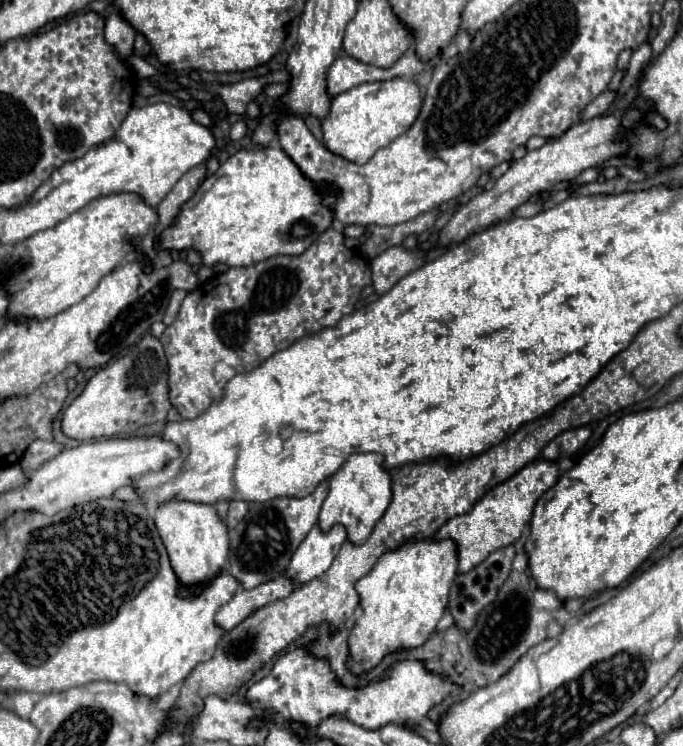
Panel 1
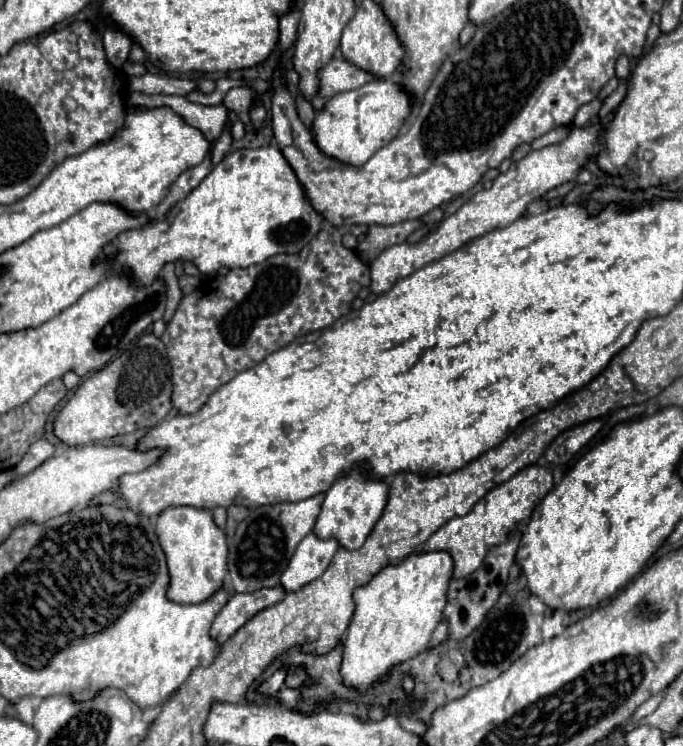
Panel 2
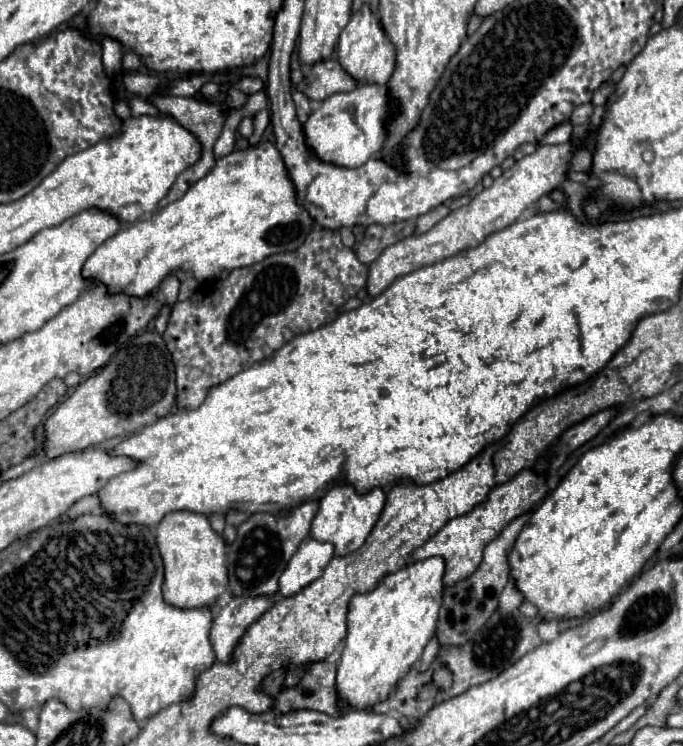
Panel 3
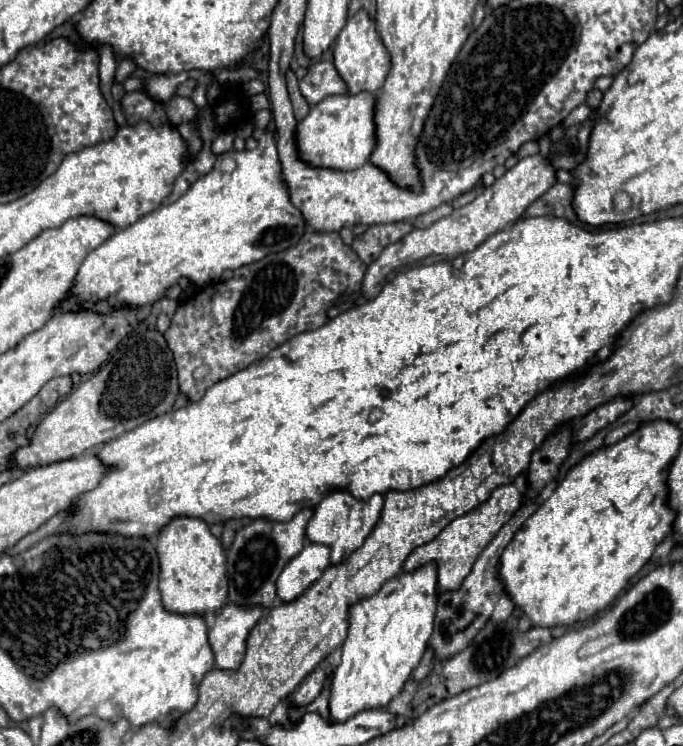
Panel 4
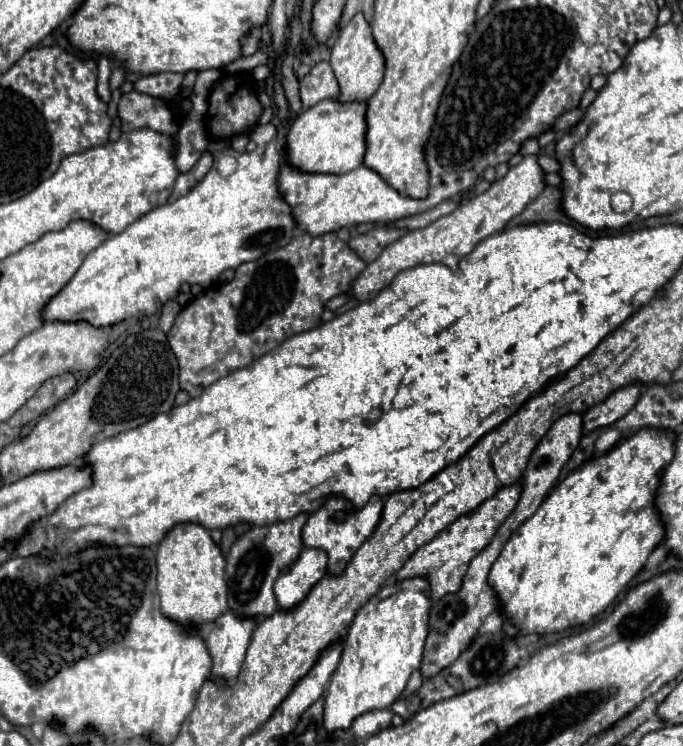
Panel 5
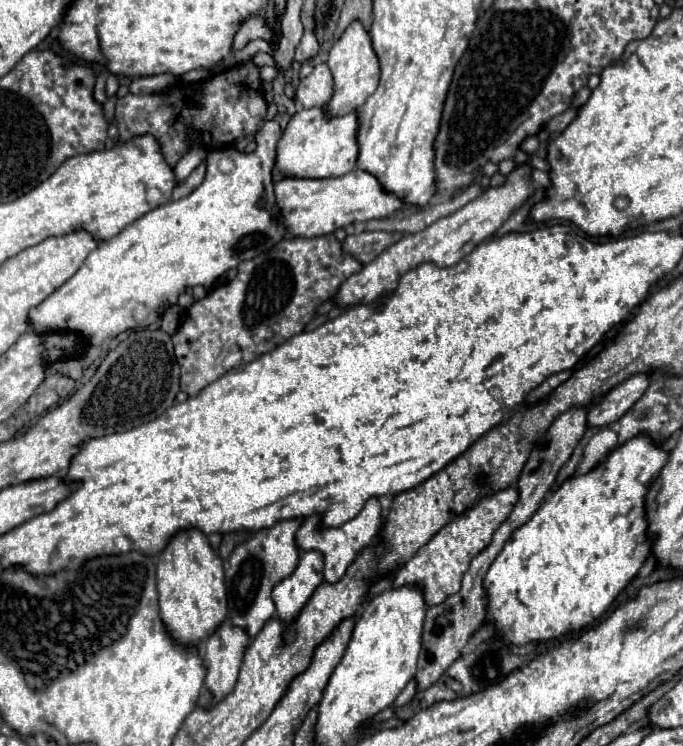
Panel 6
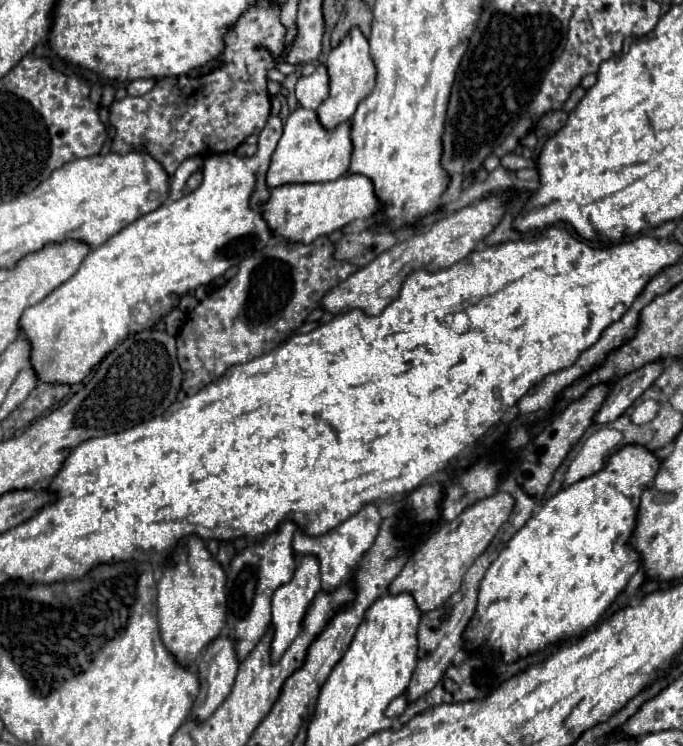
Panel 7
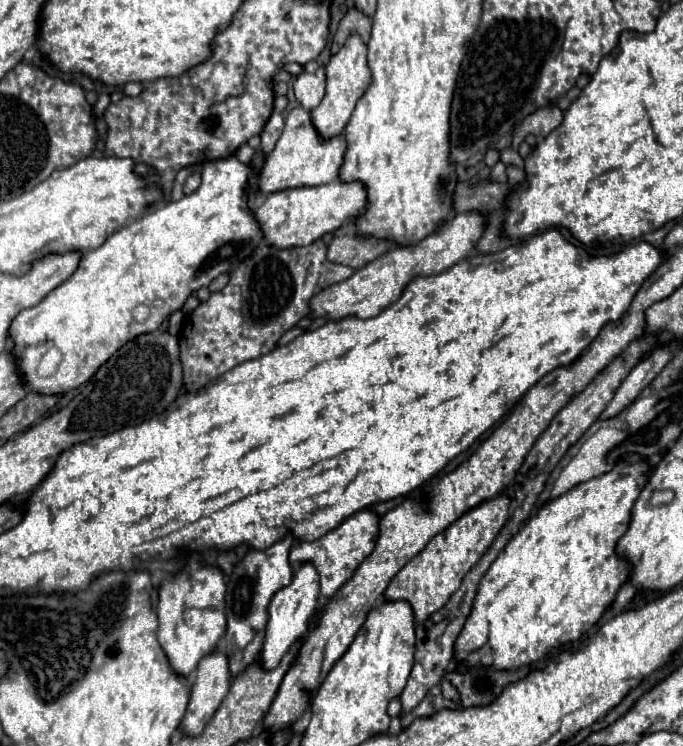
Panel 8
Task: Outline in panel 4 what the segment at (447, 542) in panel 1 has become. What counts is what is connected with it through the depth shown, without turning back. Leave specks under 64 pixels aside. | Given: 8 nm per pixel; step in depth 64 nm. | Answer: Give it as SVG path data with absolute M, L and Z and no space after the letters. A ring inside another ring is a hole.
M428 562L416 568L414 572L400 572L398 576L386 580L374 596L362 598L350 606L348 638L344 640L342 662L334 670L334 680L330 686L330 692L332 692L330 718L334 722L344 722L362 710L382 708L402 690L404 682L410 678L412 670L418 666L428 646L428 640L432 636L434 618L436 618L436 600L438 600L438 566L436 562Z

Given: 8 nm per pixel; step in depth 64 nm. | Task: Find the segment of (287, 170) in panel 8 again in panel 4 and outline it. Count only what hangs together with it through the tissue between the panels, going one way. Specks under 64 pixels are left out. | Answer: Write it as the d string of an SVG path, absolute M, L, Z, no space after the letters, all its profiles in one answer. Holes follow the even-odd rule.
M340 94L328 96L318 102L308 116L298 122L298 150L300 158L312 166L334 168L334 170L356 170L366 164L376 148L376 94Z

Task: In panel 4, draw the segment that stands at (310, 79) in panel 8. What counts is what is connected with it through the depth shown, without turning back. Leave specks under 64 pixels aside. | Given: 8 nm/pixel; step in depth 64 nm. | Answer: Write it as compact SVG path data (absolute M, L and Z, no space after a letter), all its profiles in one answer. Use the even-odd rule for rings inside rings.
M318 60L300 80L300 92L308 100L308 104L318 104L326 96L346 94L348 84L344 84L342 76L336 72L330 60Z

